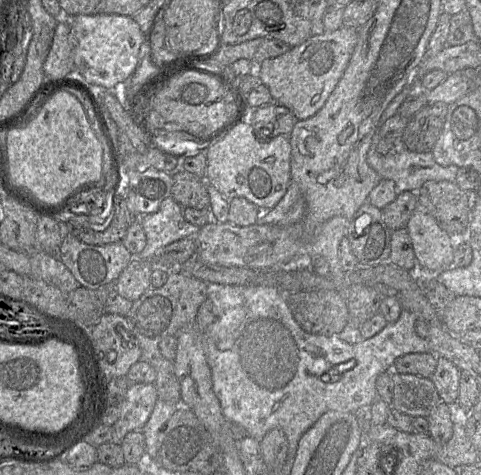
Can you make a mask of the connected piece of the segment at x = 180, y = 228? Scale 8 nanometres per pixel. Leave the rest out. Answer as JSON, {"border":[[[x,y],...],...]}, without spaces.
{"border":[[[171,196],[165,198],[155,213],[140,217],[146,234],[144,249],[134,257],[152,260],[163,247],[186,237],[194,237],[201,227],[188,222],[183,207]]]}

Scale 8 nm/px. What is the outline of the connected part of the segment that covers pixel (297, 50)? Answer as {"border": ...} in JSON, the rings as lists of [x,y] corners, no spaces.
{"border":[[[342,26],[335,31],[324,31],[278,57],[264,60],[255,72],[268,87],[273,102],[287,107],[298,120],[304,120],[323,107],[343,75],[356,42],[357,28]]]}

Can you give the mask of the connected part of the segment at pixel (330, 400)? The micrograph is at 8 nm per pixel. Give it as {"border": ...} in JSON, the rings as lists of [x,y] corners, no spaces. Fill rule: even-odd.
{"border":[[[207,283],[207,295],[215,307],[215,321],[204,333],[204,350],[208,365],[212,373],[212,387],[215,395],[220,401],[222,413],[229,422],[239,425],[247,436],[261,441],[267,432],[274,428],[281,429],[287,438],[287,455],[295,457],[299,440],[302,435],[326,412],[340,411],[356,413],[356,411],[368,410],[371,404],[378,398],[376,390],[377,377],[384,372],[391,372],[395,360],[408,353],[432,352],[428,339],[419,337],[415,331],[416,316],[408,310],[402,309],[400,317],[393,323],[388,323],[379,333],[371,338],[364,339],[356,344],[349,344],[341,340],[338,334],[323,336],[310,334],[304,331],[294,319],[286,300],[286,293],[279,287],[274,286],[237,286],[218,283]],[[351,359],[356,361],[355,366],[341,375],[330,375],[330,369],[340,363]]]}

